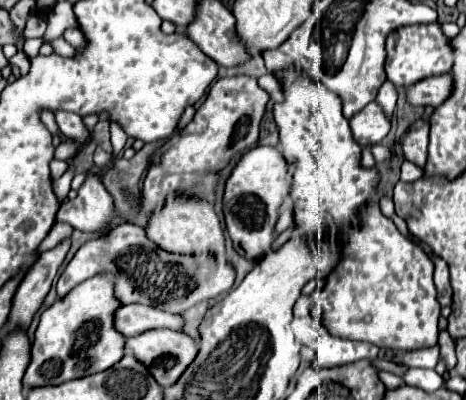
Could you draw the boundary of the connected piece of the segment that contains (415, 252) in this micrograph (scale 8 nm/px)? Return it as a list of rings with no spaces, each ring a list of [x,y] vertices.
[[[292,69],[286,71],[278,71],[276,77],[284,83],[284,103],[274,105],[274,121],[278,125],[278,147],[282,151],[282,155],[286,157],[288,165],[290,165],[290,193],[288,199],[292,201],[292,213],[294,213],[294,221],[292,221],[292,235],[300,235],[306,237],[310,241],[310,245],[314,249],[318,249],[318,245],[324,245],[326,241],[336,241],[340,247],[340,261],[336,263],[336,267],[330,271],[330,275],[326,277],[326,287],[320,287],[314,291],[312,295],[312,315],[326,327],[326,331],[334,337],[342,337],[342,339],[352,339],[352,341],[368,341],[376,347],[388,347],[388,349],[422,349],[422,347],[432,347],[438,343],[438,317],[440,317],[440,305],[436,301],[436,289],[434,289],[434,281],[432,281],[432,271],[434,265],[430,261],[430,257],[418,247],[414,245],[410,239],[406,239],[396,225],[392,223],[392,219],[384,217],[380,207],[378,207],[378,185],[380,185],[380,173],[376,167],[366,169],[360,163],[360,151],[362,147],[356,145],[356,141],[352,139],[352,131],[348,125],[348,119],[342,115],[342,101],[336,93],[324,89],[322,85],[318,85],[316,81],[308,79],[304,73],[294,73]]]

